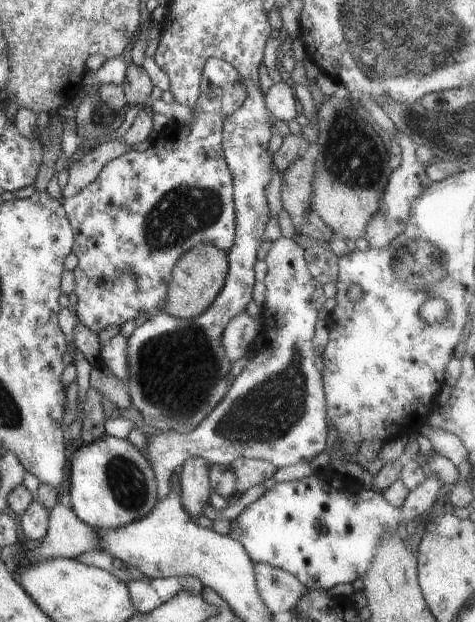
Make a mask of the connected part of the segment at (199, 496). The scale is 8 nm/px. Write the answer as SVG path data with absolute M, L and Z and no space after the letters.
M199 457L185 459L180 465L179 498L184 511L192 519L202 515L204 505L208 504L208 468L209 463Z

